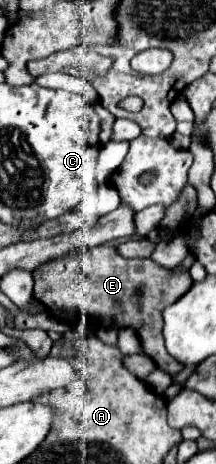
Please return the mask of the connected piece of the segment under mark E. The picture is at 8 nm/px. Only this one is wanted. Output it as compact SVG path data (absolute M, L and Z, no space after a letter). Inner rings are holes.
M110 244L96 246L96 250L94 248L74 250L70 254L64 254L62 258L50 260L50 262L42 264L38 270L34 270L34 298L46 306L46 310L52 318L58 318L68 324L76 324L76 320L84 318L94 328L132 328L132 330L136 330L144 352L156 362L158 368L162 368L170 376L178 374L184 366L176 358L170 358L170 354L166 352L164 338L162 338L162 310L166 306L174 304L182 294L186 294L186 290L190 290L190 286L192 286L192 278L188 272L172 274L172 270L158 266L150 258L122 258L118 254L118 250Z

